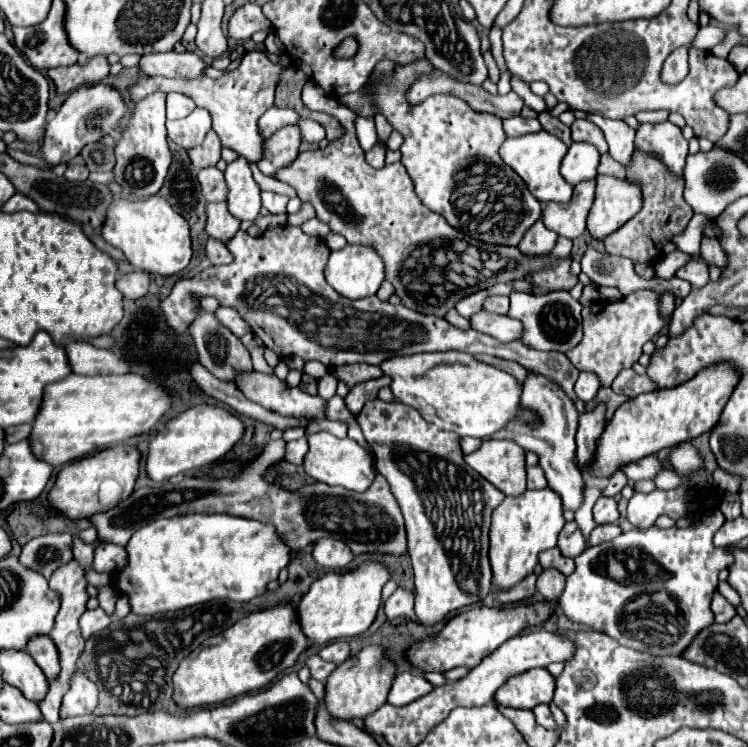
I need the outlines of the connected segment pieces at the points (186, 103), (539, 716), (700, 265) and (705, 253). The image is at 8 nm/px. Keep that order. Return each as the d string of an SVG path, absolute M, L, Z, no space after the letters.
M168 93L166 95L166 117L168 119L184 119L196 109L194 101L182 93Z
M536 705L534 709L534 715L536 715L536 721L538 725L542 725L544 729L556 729L556 721L552 719L552 713L550 713L550 707L548 705Z
M692 255L690 261L676 271L676 277L690 281L692 285L706 285L708 283L708 263L698 255Z
M702 239L702 247L700 247L700 255L710 263L710 265L716 265L720 269L726 267L726 261L728 261L728 255L726 251L722 249L720 241L716 239Z

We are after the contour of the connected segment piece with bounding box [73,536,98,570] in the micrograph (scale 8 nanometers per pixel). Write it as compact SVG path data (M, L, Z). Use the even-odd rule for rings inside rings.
M75 536L75 538L73 539L74 558L86 570L89 570L92 566L94 549L97 544L98 541L92 544L84 543L78 536Z

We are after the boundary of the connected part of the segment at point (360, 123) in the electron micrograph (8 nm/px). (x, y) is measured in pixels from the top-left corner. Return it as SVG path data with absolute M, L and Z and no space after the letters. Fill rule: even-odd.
M356 117L356 135L362 149L367 152L377 142L378 136L373 118Z

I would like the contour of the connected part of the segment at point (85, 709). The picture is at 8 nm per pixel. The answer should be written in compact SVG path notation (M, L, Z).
M76 671L70 679L70 689L64 695L60 717L74 717L74 715L90 715L98 703L98 687L82 673Z

